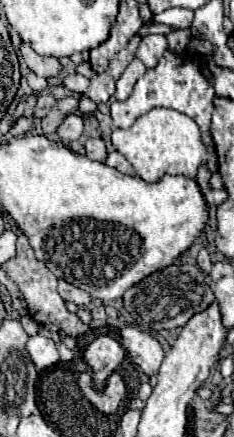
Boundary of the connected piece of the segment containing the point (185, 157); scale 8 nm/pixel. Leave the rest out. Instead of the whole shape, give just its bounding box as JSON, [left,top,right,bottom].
[113,108,217,182]

